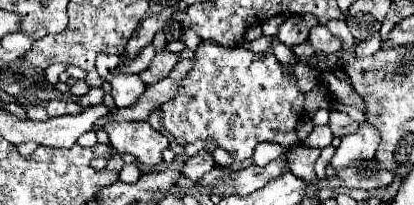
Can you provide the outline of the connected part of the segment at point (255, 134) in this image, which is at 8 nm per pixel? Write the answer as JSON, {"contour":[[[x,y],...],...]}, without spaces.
{"contour":[[[200,41],[194,59],[198,59],[198,63],[194,65],[194,71],[190,71],[190,75],[186,75],[186,79],[182,81],[182,87],[178,89],[178,95],[174,95],[174,99],[170,99],[168,103],[164,103],[164,105],[160,107],[160,109],[162,109],[162,129],[164,129],[164,131],[168,131],[168,133],[170,133],[172,137],[176,137],[176,139],[184,139],[186,143],[192,143],[192,141],[196,141],[196,139],[206,139],[206,137],[210,135],[220,147],[224,147],[224,149],[232,155],[234,161],[244,161],[244,159],[252,157],[256,145],[262,143],[262,141],[274,141],[274,143],[280,143],[280,145],[284,145],[284,147],[294,145],[294,143],[298,141],[298,137],[296,137],[296,123],[298,123],[298,119],[304,115],[304,93],[302,93],[302,91],[298,89],[298,85],[296,85],[294,67],[284,67],[284,65],[274,57],[274,53],[270,53],[270,51],[268,51],[268,53],[252,53],[252,51],[244,49],[244,47],[218,47],[218,43],[210,43],[210,41]]]}

